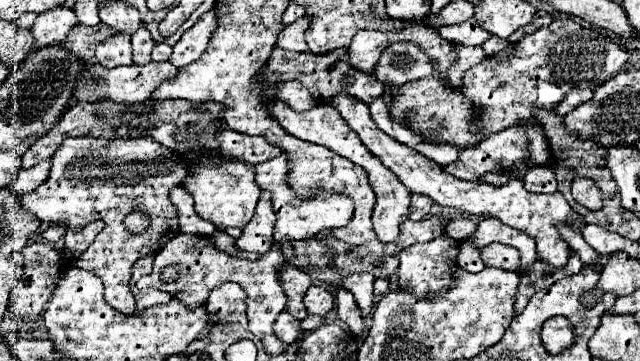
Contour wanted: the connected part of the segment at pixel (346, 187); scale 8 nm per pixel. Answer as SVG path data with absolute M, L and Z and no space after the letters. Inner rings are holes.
M282 131L282 137L280 137L280 145L284 149L284 153L290 157L290 175L288 175L288 183L290 187L294 187L294 191L298 191L304 199L310 197L310 193L318 187L318 189L334 189L338 193L344 193L348 195L352 201L354 201L354 217L352 221L342 227L342 229L332 229L332 231L322 231L320 235L316 235L320 241L328 241L328 237L336 237L340 241L346 241L346 243L354 243L354 245L362 245L370 239L376 239L376 233L372 229L372 209L374 209L374 203L376 203L376 197L372 195L372 187L368 183L368 175L366 171L362 171L362 167L354 165L352 161L332 153L330 149L326 147L320 147L320 145L314 145L314 143L306 143L306 141L300 141L296 137L288 137L288 133Z

